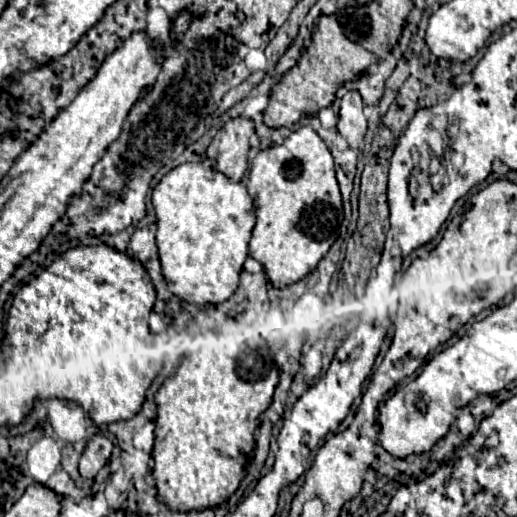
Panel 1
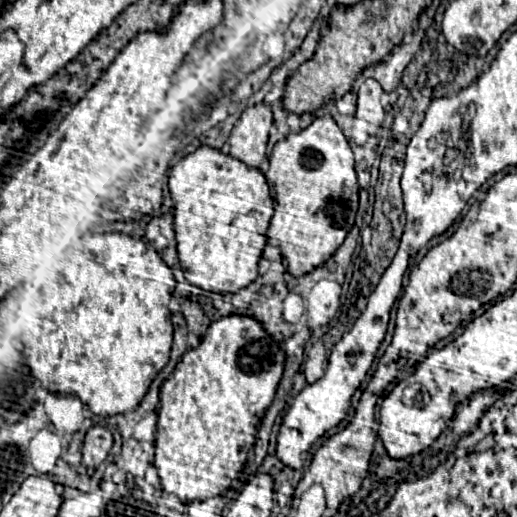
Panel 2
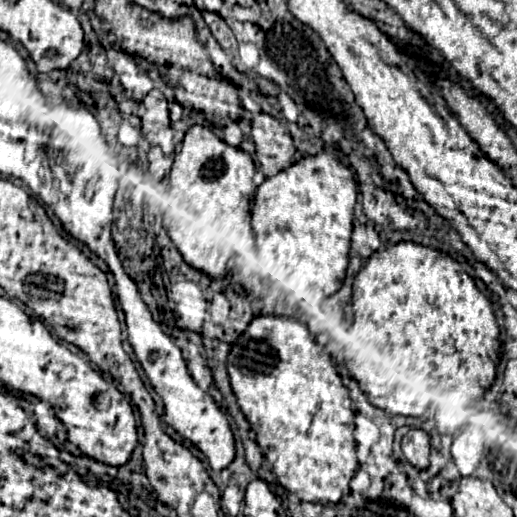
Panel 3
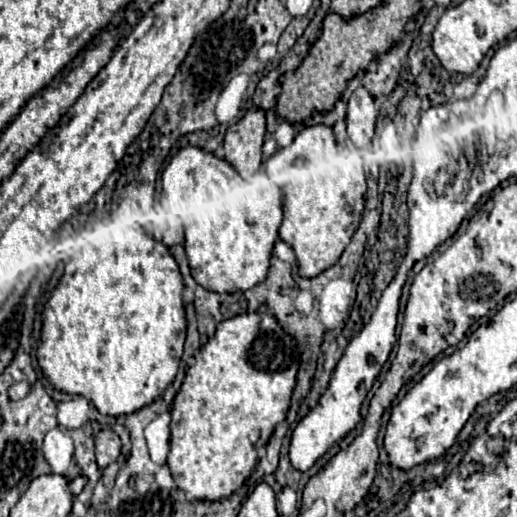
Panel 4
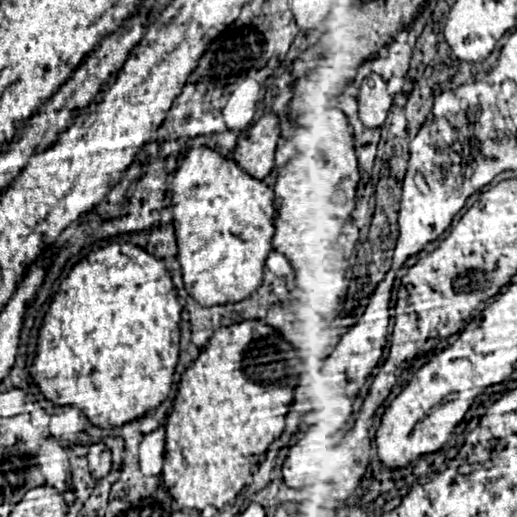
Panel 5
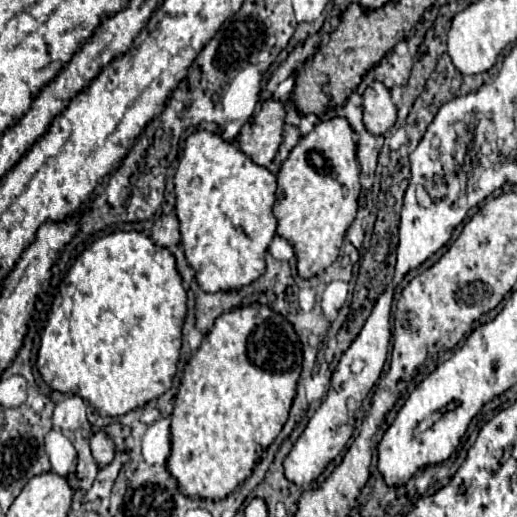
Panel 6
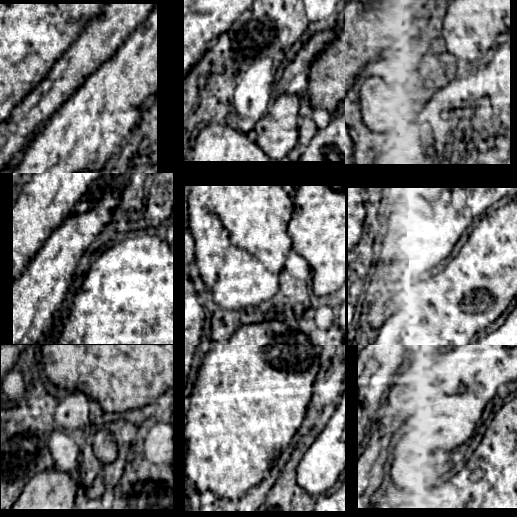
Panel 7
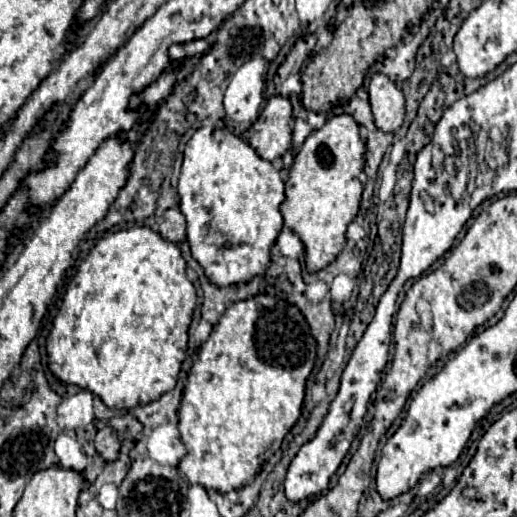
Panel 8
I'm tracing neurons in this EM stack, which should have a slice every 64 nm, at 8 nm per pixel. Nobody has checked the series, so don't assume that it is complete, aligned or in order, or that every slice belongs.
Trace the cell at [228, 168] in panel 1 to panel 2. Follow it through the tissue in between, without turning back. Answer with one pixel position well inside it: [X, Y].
[248, 143]

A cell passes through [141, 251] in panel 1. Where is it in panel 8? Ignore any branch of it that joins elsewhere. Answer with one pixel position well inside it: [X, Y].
[172, 226]

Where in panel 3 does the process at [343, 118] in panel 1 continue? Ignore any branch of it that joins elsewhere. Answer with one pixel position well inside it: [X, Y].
[156, 118]

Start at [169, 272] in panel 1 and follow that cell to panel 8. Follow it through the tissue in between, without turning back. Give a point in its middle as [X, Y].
[225, 188]

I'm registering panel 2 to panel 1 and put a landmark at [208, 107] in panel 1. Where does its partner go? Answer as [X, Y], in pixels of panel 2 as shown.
[222, 96]

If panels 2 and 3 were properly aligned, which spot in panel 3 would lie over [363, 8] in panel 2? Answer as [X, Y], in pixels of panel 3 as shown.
[165, 20]

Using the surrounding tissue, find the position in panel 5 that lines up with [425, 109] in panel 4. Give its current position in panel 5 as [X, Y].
[435, 95]

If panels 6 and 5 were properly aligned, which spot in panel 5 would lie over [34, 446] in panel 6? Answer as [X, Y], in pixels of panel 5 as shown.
[33, 456]

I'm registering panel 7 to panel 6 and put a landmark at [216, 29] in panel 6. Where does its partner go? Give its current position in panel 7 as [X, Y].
[227, 25]

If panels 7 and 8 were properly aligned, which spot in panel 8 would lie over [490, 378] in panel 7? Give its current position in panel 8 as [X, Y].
[477, 395]

